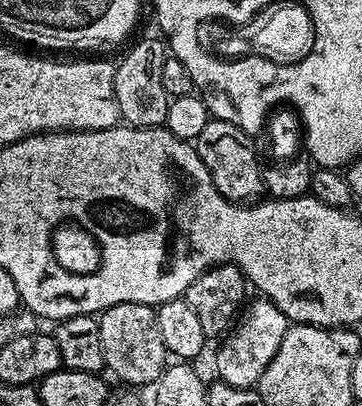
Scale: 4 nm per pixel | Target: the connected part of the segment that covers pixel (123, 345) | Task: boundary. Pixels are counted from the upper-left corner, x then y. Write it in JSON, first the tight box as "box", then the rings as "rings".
{"box":[99,303,167,388],"rings":[[[124,303],[100,312],[99,322],[99,341],[103,341],[105,365],[110,372],[113,370],[114,377],[134,388],[144,383],[156,384],[157,378],[165,372],[167,366],[167,352],[163,337],[159,334],[156,310],[142,303]]]}

